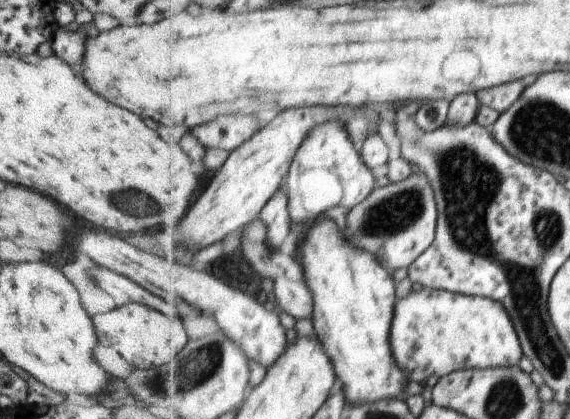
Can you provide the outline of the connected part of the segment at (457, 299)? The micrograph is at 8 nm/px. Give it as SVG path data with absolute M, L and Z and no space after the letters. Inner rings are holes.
M422 287L411 290L402 298L397 298L390 344L398 366L409 380L424 384L430 376L445 377L454 371L464 369L489 369L518 365L525 354L521 347L516 324L506 307L490 297L475 297L448 291Z

